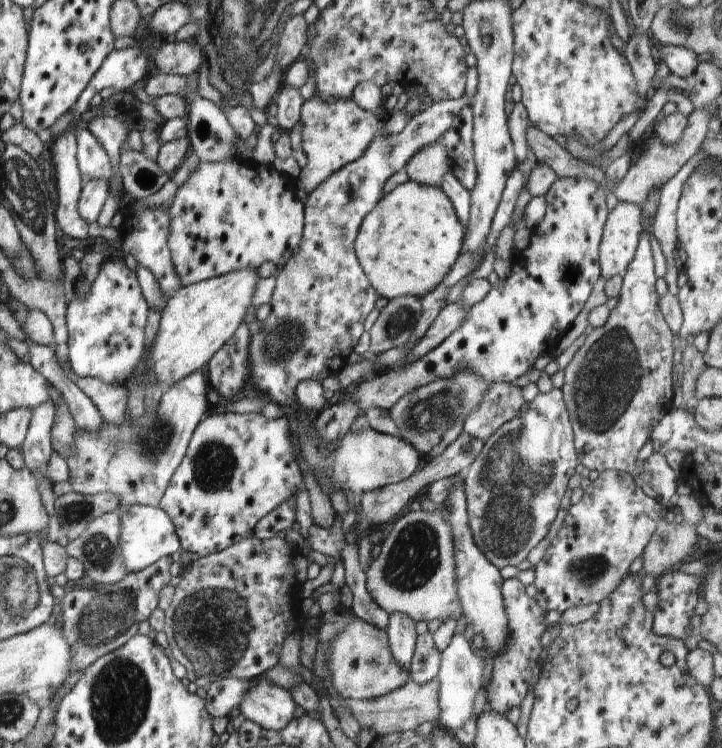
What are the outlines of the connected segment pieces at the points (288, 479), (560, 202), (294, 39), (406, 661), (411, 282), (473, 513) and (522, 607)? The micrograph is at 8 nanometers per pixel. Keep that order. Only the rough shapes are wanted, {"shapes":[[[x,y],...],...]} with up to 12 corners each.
{"shapes":[[[286,417],[204,418],[158,506],[182,552],[253,535],[305,483]],[[558,178],[512,273],[360,412],[468,370],[510,383],[552,353],[601,276],[607,189]],[[303,15],[290,17],[278,38],[275,64],[284,71],[308,42]],[[394,612],[385,630],[394,660],[407,671],[416,650],[416,624]],[[408,180],[354,251],[377,295],[423,298],[463,252],[448,196]],[[561,390],[500,426],[464,488],[499,570],[544,540],[579,464]],[[517,577],[502,584],[508,642],[485,709],[519,707],[552,627]]]}

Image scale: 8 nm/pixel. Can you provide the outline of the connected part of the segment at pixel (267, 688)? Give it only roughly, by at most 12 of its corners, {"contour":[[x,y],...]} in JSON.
{"contour":[[272,682],[250,686],[242,719],[280,732],[293,720],[292,694]]}

